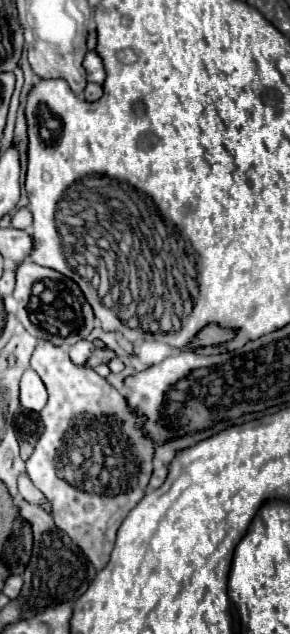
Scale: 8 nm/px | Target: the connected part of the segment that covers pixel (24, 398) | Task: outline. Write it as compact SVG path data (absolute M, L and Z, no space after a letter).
M28 368L20 382L20 404L26 410L40 412L46 406L46 400L48 400L48 394L46 394L44 382L32 368Z

